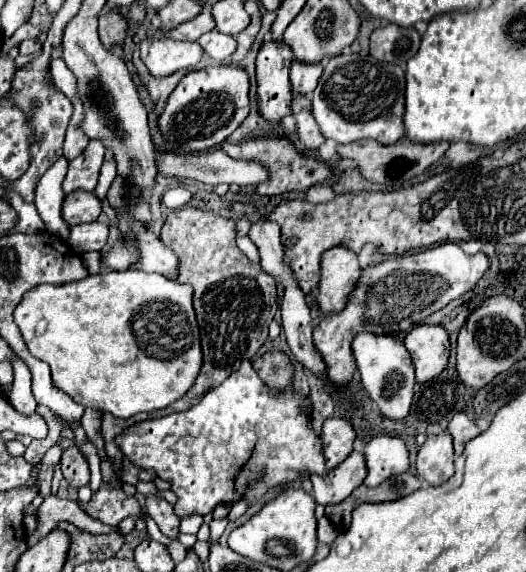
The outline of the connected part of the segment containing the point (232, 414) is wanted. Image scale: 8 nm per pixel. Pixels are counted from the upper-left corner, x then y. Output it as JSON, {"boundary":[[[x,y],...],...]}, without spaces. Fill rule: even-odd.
{"boundary":[[[247,359],[235,373],[231,373],[219,387],[211,389],[189,411],[135,423],[115,437],[115,445],[135,467],[155,471],[157,477],[169,481],[171,491],[177,495],[177,503],[173,505],[177,517],[187,517],[193,513],[207,515],[213,513],[215,507],[227,503],[233,505],[235,501],[247,501],[247,505],[253,505],[275,487],[287,487],[291,481],[305,475],[327,473],[321,437],[313,429],[309,409],[309,397],[303,397],[293,385],[271,393]]]}

